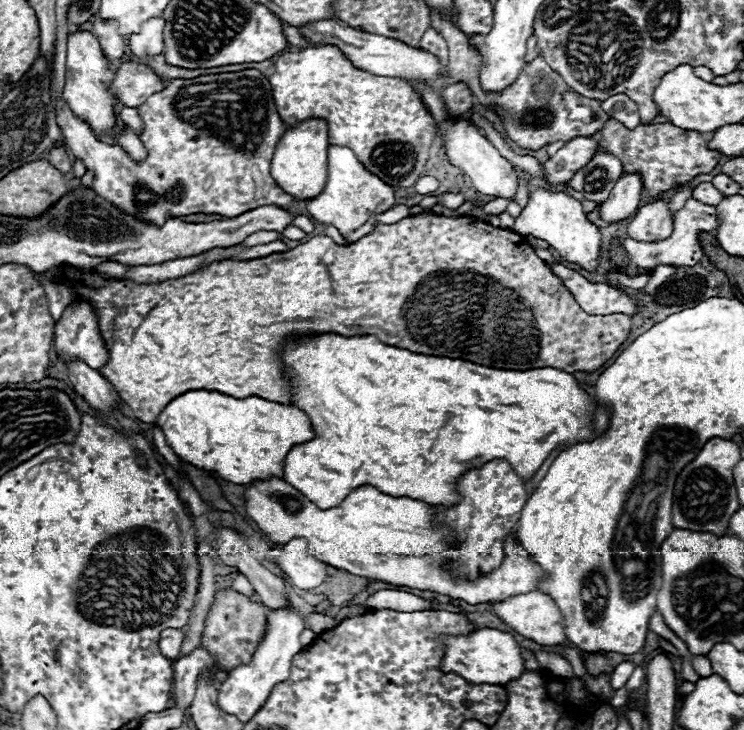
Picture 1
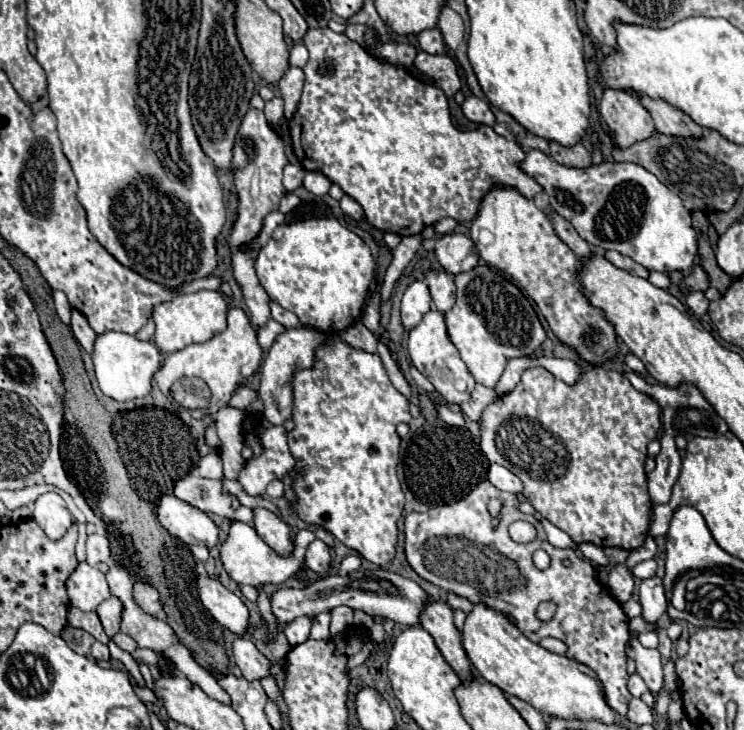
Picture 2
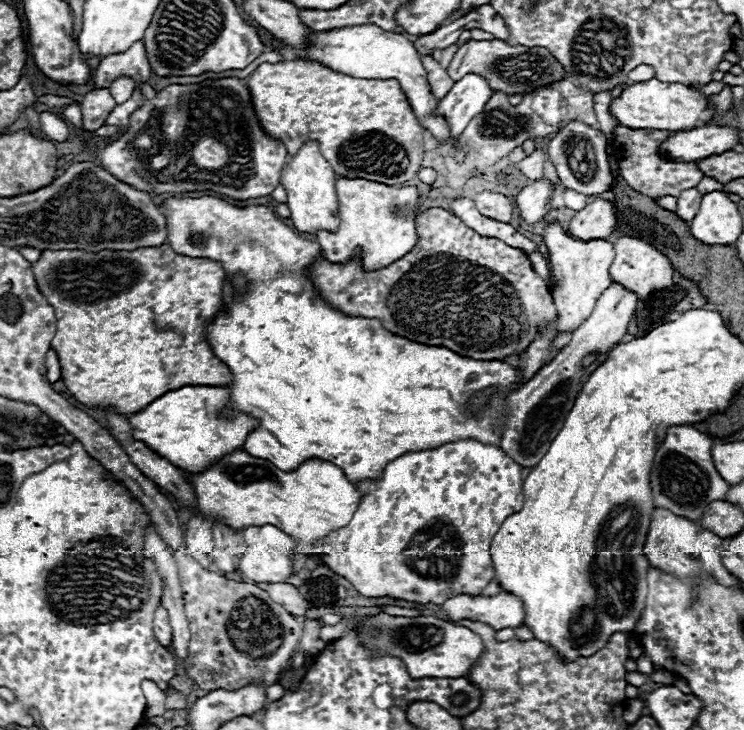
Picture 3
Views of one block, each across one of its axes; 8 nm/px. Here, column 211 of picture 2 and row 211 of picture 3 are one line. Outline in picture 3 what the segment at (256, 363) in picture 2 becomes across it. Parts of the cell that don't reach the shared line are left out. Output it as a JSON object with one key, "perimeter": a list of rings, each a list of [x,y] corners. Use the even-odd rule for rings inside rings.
{"perimeter":[[[338,178],[336,180],[338,192],[338,212],[340,212],[340,228],[336,234],[320,230],[318,242],[324,250],[324,256],[334,264],[346,264],[354,252],[360,248],[362,268],[364,272],[374,272],[376,268],[384,268],[396,262],[400,256],[408,254],[416,244],[416,226],[414,214],[418,210],[418,190],[414,186],[386,186],[380,182],[370,182],[362,178]],[[398,208],[400,218],[392,214]]]}

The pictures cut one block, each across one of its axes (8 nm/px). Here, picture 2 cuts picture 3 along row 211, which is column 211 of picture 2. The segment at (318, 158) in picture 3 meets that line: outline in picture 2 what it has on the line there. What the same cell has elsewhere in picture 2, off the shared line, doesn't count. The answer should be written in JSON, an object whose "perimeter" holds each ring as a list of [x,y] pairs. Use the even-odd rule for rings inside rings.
{"perimeter":[[[200,290],[194,294],[178,294],[174,300],[158,304],[152,312],[152,318],[156,322],[156,332],[154,332],[154,344],[162,352],[176,352],[182,350],[190,344],[196,342],[206,342],[212,336],[220,334],[226,330],[226,312],[228,304],[218,290]]]}

